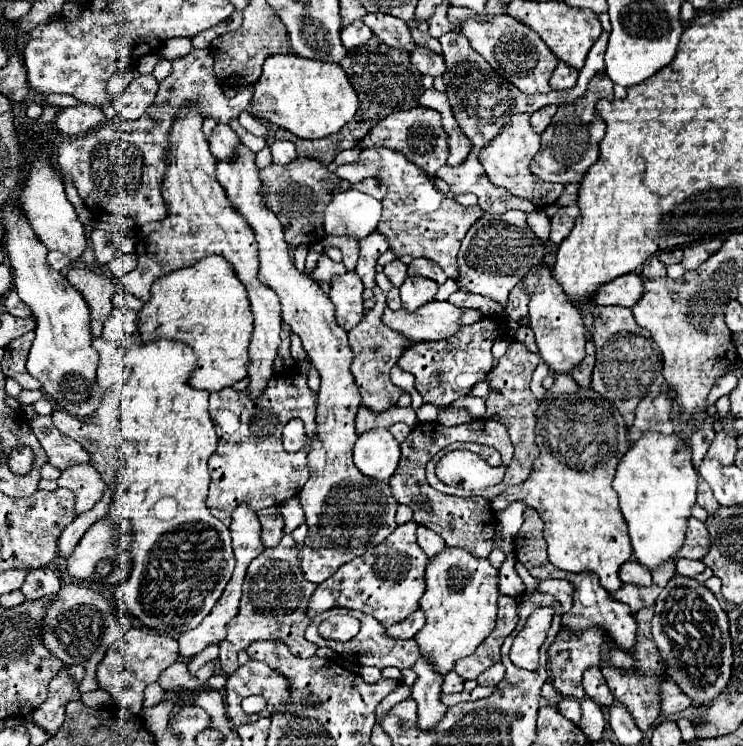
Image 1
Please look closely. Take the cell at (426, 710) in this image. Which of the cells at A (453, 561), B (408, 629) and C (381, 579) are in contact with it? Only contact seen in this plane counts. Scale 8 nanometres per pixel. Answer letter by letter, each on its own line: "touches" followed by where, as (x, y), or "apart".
A: touches (432, 665)
B: apart
C: apart

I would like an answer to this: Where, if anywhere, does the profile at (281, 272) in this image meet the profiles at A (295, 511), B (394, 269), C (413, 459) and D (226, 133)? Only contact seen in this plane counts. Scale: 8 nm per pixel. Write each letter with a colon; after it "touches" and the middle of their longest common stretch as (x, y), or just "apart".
A: touches (301, 509)
B: apart
C: touches (392, 493)
D: touches (233, 156)

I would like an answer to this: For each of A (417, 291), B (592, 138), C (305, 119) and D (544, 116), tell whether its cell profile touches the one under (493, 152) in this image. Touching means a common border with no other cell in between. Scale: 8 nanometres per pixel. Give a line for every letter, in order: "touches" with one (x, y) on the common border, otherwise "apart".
A: apart
B: touches (536, 175)
C: apart
D: touches (532, 127)

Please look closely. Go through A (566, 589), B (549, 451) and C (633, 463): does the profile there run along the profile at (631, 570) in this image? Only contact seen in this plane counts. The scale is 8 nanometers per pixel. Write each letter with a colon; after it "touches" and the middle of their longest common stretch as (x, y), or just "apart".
A: apart
B: touches (619, 570)
C: touches (641, 563)

